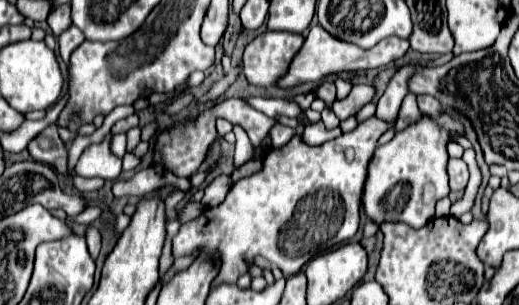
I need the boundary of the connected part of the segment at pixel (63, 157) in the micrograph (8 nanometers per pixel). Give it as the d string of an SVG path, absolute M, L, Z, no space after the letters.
M49 125L47 129L43 129L31 143L29 143L29 153L35 161L39 163L47 163L49 167L55 167L57 173L67 175L67 159L69 159L69 149L67 145L61 141L57 127Z

